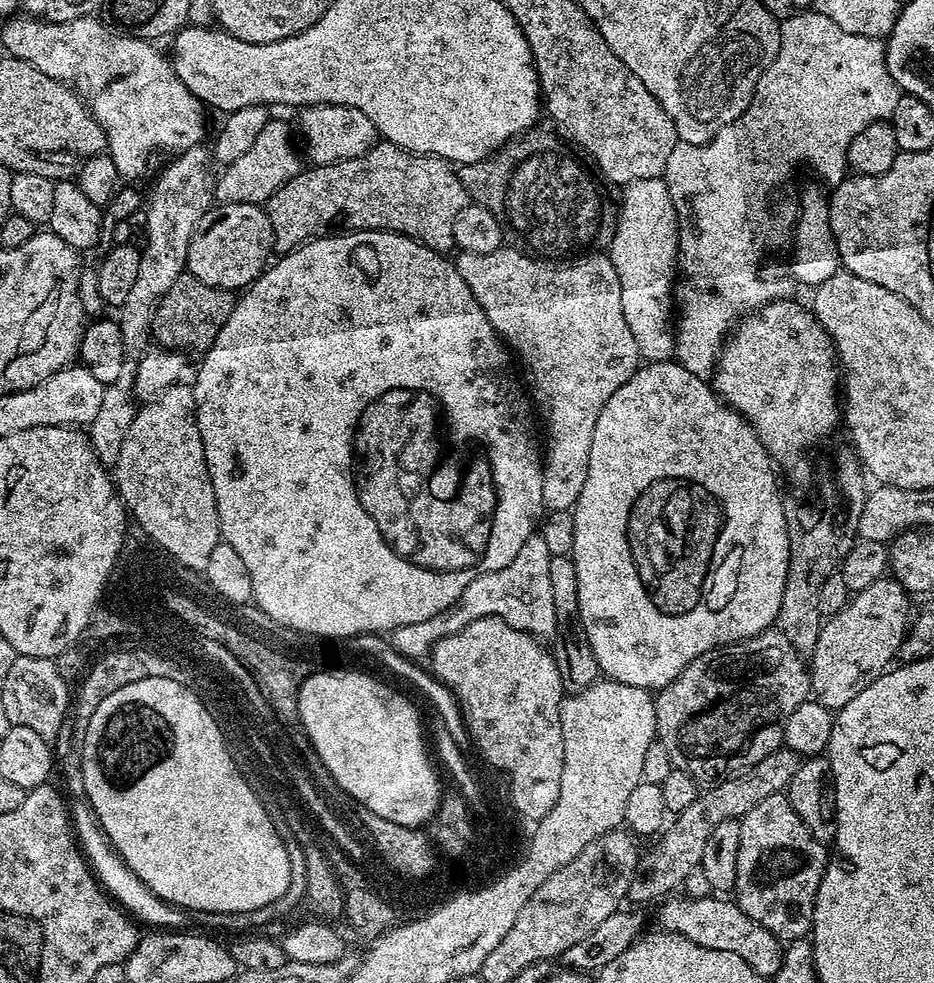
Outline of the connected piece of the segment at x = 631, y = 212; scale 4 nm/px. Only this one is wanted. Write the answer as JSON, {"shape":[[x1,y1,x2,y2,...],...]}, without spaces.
{"shape":[[661,177,635,180,623,192,614,221,616,233,610,236,610,259,616,271,614,280,620,289,622,314,645,361,672,360,676,350,672,279,675,276,677,279,680,255,678,214,668,184]]}

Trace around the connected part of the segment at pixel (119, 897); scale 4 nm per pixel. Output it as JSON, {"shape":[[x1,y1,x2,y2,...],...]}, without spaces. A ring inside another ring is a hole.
{"shape":[[76,760,76,764,66,764,60,769,61,776,64,776,67,788,70,790,74,800,70,802,70,814,73,818,74,831,77,835,77,841,81,847,81,851,88,860,93,873,101,883,101,887,125,911,134,915,139,921,143,920,150,924,152,928,178,928,186,916,185,911,168,904,167,901,161,900,160,896,154,895,143,888,143,884,137,881,131,872,125,871,123,865,119,864,116,857,109,853,109,850,104,846,104,841,98,835,97,823,93,821,93,813,89,811,91,803,87,800,85,794,85,778,82,775,82,761]]}

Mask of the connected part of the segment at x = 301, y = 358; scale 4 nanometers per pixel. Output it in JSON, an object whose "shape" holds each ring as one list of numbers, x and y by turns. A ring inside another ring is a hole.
{"shape":[[352,230,340,234,344,236,335,235,318,236,292,252,283,253,279,257,280,261,277,259,269,263,264,273,248,285,241,295,245,296,233,303,226,326,222,326,218,338,203,353,201,360,204,361,196,372,196,384,191,385,196,399,196,425,214,486,221,534,225,542,234,546,250,573,254,603,282,627,292,628,296,633,312,638,390,634,396,628,410,626,414,622,426,622,426,618,447,612,455,604,462,594,458,586,460,580,474,582,474,578,480,576,477,572,464,572,470,562,466,556,456,556,460,552,460,544,456,544,456,540,468,540,468,534,472,532,468,532,470,524,466,524,462,514,458,514,462,508,458,508,458,504,452,500,458,492,456,474,452,468,448,468,448,410,454,420,456,436,460,434,458,438,498,432,512,434,512,482,518,486,518,512,516,508,510,508,508,502,512,498,504,488,502,500,506,500,506,504,502,504,496,514,496,544,490,544,492,560,484,562,484,566,493,572,498,570,498,566,509,564,518,550,522,550,522,542,534,535,534,529,545,511,542,498,542,440,536,437,538,424,534,419,529,393,521,381,521,385,516,381,509,349,486,318,482,306,478,306,474,294,470,294,470,286,466,286,462,274,458,274,455,263,447,255,430,250,417,240,400,236,397,232],[448,570,462,570,462,574,454,578,448,574]]}

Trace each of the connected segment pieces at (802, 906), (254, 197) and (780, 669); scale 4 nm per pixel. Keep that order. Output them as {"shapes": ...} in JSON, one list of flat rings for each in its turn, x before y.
{"shapes":[[[784,792,770,794,740,820,740,861,736,867,734,902,754,922,766,926,781,942,807,937,812,930,816,891,830,852,806,830]],[[272,118,259,131,258,138,251,143,250,150,221,171,224,173,215,181,214,196,217,201,226,204,246,202,263,205,300,171,302,171,302,163,300,164,300,156,296,153,296,144,292,141,292,132,288,129,287,122]],[[775,631,760,633,750,640,741,640,715,649,714,655,699,656,694,662,655,693,656,735,666,746,673,768,686,770,701,785,708,786,745,768,762,762,766,754,777,752,784,743,786,718,810,696,810,676,806,664,792,652,784,652,776,641]]]}

